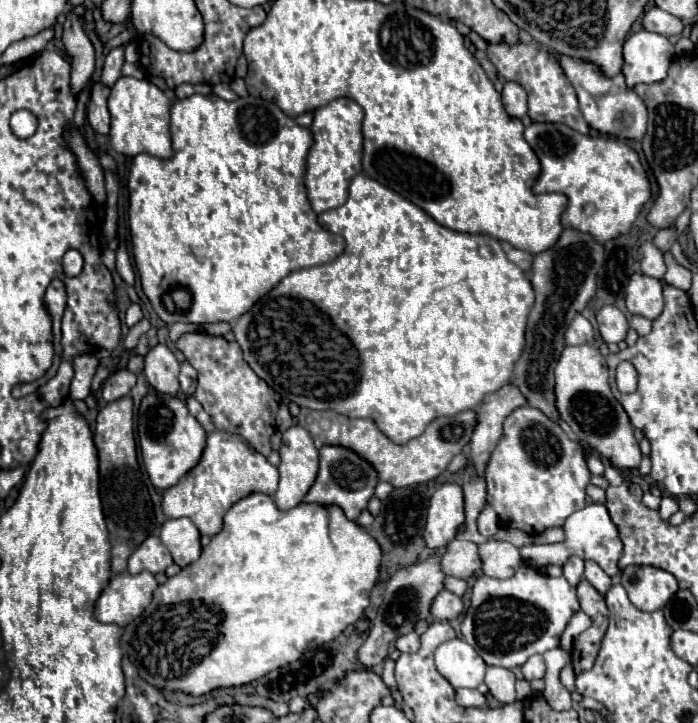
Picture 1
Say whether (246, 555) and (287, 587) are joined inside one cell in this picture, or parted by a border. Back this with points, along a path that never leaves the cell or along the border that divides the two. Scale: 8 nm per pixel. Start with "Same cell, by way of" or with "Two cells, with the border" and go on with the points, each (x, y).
Same cell, by way of (266, 568)

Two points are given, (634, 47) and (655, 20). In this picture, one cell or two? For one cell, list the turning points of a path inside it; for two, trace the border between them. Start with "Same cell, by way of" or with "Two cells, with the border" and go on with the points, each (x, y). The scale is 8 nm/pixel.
Two cells, with the border (640, 27), (642, 29), (648, 30), (649, 32), (656, 32), (657, 34), (662, 34), (663, 36), (668, 36), (672, 39)

